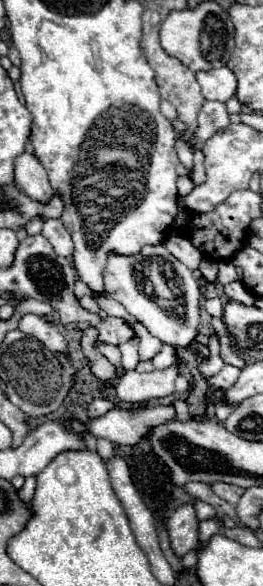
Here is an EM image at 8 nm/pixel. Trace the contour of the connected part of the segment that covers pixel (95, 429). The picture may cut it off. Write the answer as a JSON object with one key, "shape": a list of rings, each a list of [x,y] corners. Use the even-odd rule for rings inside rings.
{"shape":[[[155,406],[147,410],[109,410],[105,416],[89,422],[89,432],[97,438],[107,438],[119,446],[137,444],[153,424],[163,424],[175,416],[173,406]]]}

